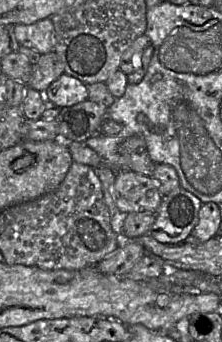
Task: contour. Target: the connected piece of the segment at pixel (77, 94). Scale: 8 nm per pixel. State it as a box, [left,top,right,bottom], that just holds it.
[43,72,88,108]

